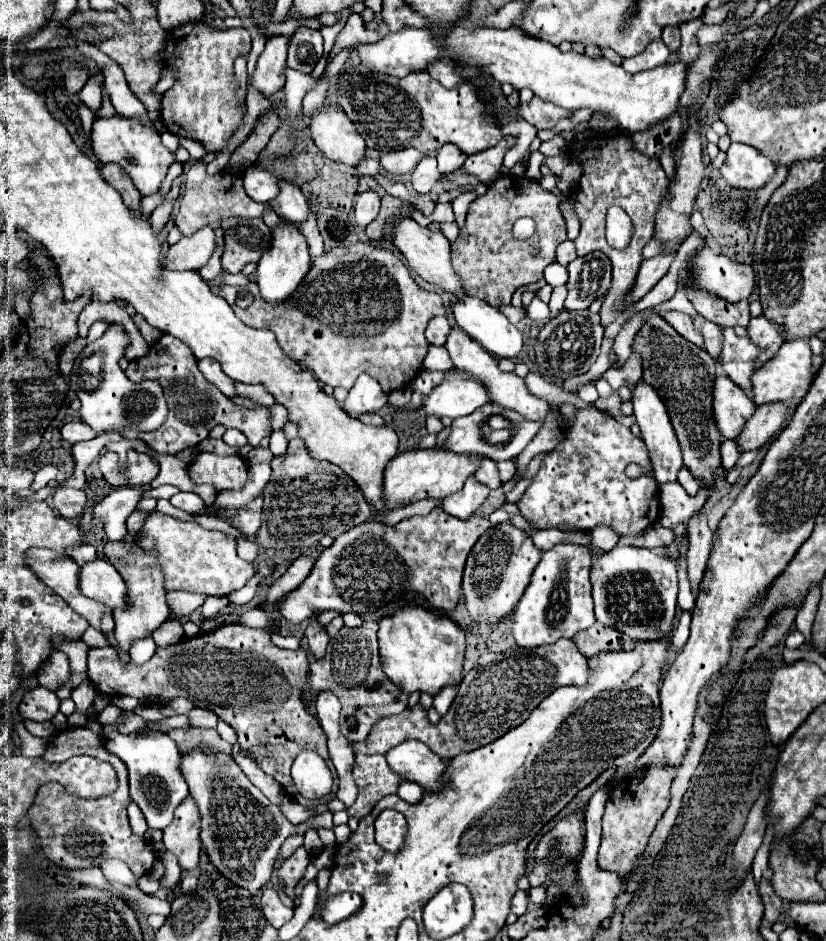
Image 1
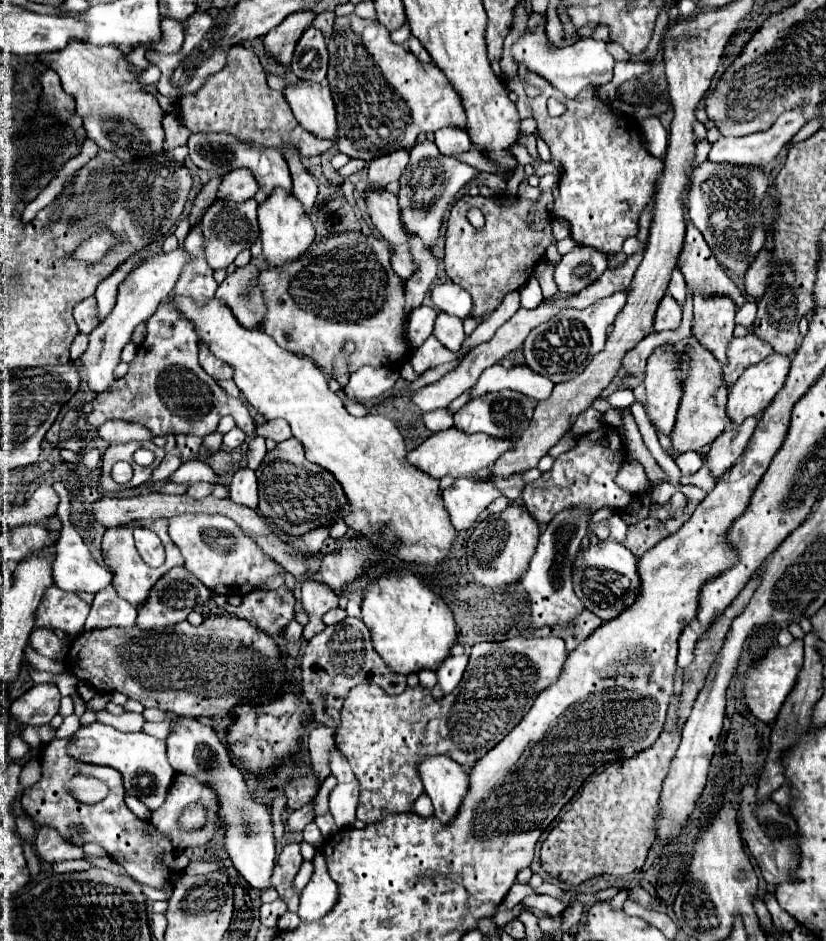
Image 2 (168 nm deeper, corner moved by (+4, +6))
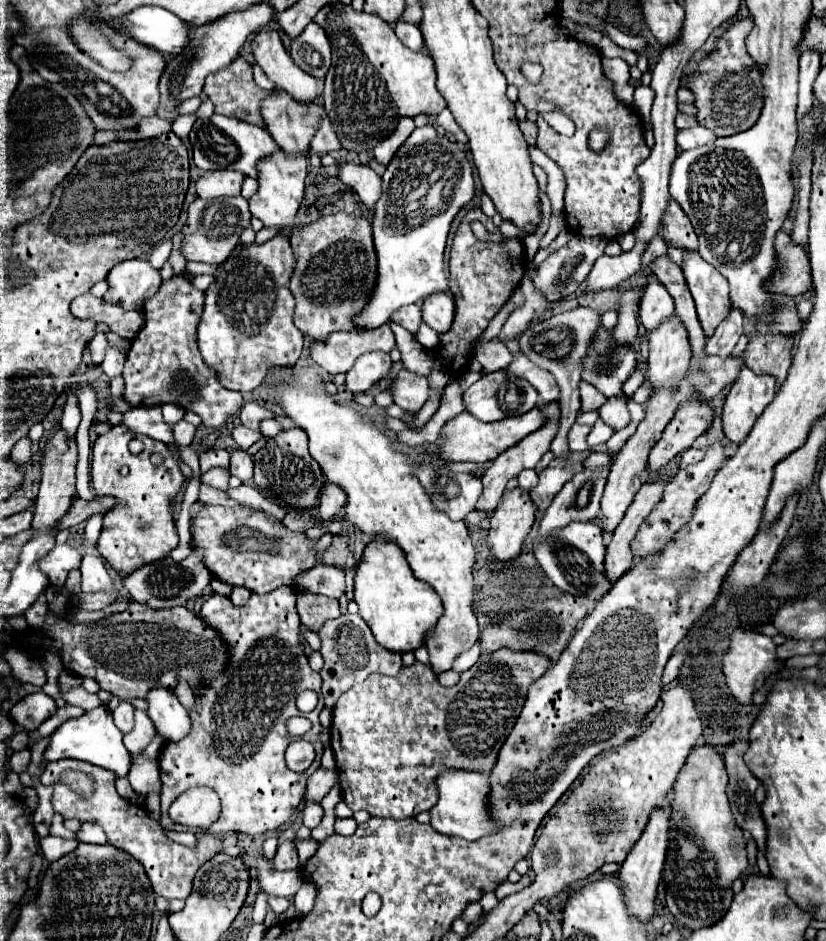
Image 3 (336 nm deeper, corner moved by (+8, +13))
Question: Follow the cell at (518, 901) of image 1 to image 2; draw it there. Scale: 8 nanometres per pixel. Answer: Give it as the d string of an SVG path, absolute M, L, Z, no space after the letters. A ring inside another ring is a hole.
M580 889L569 890L560 900L549 895L530 895L525 897L523 904L525 904L527 908L537 908L546 913L550 918L554 918L568 907L570 900L576 894L581 892L583 891Z

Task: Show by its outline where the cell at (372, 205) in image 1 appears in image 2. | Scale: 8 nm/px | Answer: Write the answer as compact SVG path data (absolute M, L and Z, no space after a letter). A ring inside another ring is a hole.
M395 150L381 158L375 158L369 164L369 182L371 186L385 186L387 182L397 182L409 162L407 150Z

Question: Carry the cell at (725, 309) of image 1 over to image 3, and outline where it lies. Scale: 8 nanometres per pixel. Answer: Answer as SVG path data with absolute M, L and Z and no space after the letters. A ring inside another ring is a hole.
M673 199L669 201L667 213L661 219L659 235L671 247L679 247L683 251L693 251L693 253L699 251L697 235L695 235L695 231L691 227L691 221L687 219L687 215L683 213L683 209Z

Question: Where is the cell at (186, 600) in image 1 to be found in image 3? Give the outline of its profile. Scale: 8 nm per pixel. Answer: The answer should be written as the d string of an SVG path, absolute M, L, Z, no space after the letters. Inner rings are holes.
M191 551L191 555L179 563L173 561L171 557L165 557L161 561L155 561L155 563L141 567L139 571L135 571L133 575L123 579L123 585L129 591L131 599L147 605L151 609L187 605L187 601L197 599L203 593L203 589L209 587L209 583L211 583L211 575L209 575L207 567L201 563L199 551Z

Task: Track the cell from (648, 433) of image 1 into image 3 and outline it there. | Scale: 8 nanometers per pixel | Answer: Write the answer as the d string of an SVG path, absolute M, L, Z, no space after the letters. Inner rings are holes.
M671 317L649 333L647 381L653 391L667 389L671 395L689 371L691 347L679 317Z

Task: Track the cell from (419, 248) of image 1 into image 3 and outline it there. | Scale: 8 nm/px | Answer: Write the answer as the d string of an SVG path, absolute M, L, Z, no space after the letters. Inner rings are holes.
M343 163L339 167L339 179L345 185L351 185L351 189L359 195L361 203L373 213L375 203L379 201L381 191L381 177L365 165L355 165L355 163Z

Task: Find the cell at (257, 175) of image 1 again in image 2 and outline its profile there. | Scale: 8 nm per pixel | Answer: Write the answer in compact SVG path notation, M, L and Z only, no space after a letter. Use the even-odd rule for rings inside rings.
M235 170L235 172L229 172L223 176L223 180L219 184L217 198L243 202L243 200L253 198L255 192L257 192L257 182L255 182L255 178L251 178L251 172Z

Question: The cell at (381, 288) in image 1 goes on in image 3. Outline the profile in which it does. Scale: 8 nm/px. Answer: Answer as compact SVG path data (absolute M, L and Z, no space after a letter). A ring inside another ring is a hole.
M335 213L321 217L319 221L297 227L291 237L291 247L295 255L295 271L289 279L289 291L295 297L295 315L293 323L303 333L309 335L313 341L323 341L335 331L355 331L355 319L371 301L371 295L377 285L377 253L373 247L371 225L363 217L351 217L347 213Z

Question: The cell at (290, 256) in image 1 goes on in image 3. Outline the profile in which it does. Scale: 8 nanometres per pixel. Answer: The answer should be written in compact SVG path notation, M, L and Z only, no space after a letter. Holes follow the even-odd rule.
M283 151L273 155L271 159L263 159L259 163L259 191L249 199L249 211L253 217L261 219L265 227L281 229L281 235L289 237L291 231L297 227L297 211L303 201L305 191L305 177L307 177L307 161L303 155L289 157Z

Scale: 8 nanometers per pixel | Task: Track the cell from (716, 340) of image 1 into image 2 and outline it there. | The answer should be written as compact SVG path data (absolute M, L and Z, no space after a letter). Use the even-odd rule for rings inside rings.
M677 268L673 270L667 288L669 288L671 296L683 306L683 304L685 304L685 298L687 298L687 288L685 288L685 278L683 278L683 274L681 274Z

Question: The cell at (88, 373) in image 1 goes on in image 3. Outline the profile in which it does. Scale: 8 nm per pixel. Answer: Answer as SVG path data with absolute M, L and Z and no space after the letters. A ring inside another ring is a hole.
M131 259L115 265L107 275L109 289L105 301L123 309L141 309L161 287L161 273L147 259Z

